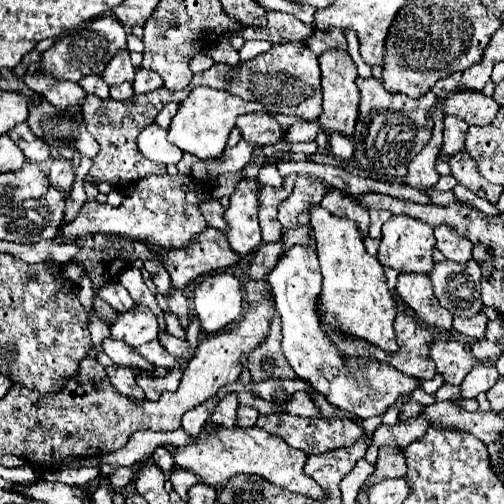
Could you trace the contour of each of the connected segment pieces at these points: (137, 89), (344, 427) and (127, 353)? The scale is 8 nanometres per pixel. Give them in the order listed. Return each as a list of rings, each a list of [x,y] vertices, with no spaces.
[[[138,68],[136,70],[136,76],[132,80],[132,88],[134,88],[134,94],[148,94],[156,88],[162,86],[162,80],[156,72],[152,70],[144,70],[144,68]]]
[[[268,414],[268,416],[260,416],[256,426],[264,428],[272,436],[282,438],[286,444],[302,450],[306,456],[324,454],[328,450],[350,446],[356,440],[360,440],[364,434],[362,428],[348,418],[344,418],[344,420],[320,420],[320,418],[302,418],[302,416],[290,416],[290,414]]]
[[[104,340],[102,350],[114,360],[114,364],[124,364],[124,366],[138,366],[138,368],[148,368],[150,362],[144,360],[132,346],[120,342],[120,340]]]

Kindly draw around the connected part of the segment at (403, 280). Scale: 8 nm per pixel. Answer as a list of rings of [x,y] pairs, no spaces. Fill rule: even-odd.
[[[400,274],[396,294],[400,300],[414,312],[416,318],[420,318],[424,324],[436,328],[436,330],[450,330],[452,328],[452,316],[448,310],[444,310],[434,292],[432,282],[428,276],[422,274]]]

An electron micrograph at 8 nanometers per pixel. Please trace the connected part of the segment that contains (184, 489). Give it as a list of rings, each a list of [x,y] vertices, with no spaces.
[[[178,468],[178,470],[174,470],[174,472],[170,474],[170,482],[172,482],[172,488],[180,494],[180,498],[182,498],[184,502],[188,502],[188,488],[190,488],[192,484],[196,484],[198,478],[196,478],[196,474]]]

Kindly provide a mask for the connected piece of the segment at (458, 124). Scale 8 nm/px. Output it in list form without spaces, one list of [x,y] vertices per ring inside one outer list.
[[[446,116],[444,118],[444,142],[442,142],[440,154],[454,156],[456,152],[460,152],[464,146],[466,130],[468,130],[468,124],[464,120],[458,120],[454,116]]]

